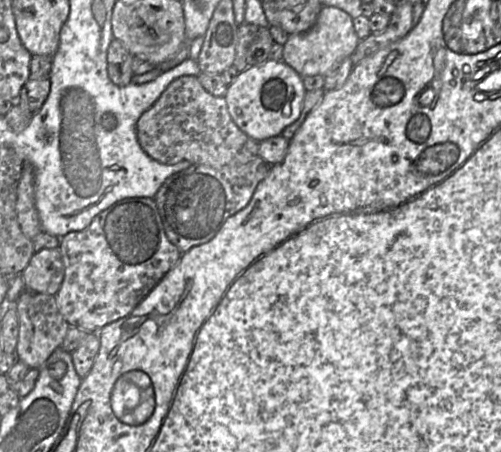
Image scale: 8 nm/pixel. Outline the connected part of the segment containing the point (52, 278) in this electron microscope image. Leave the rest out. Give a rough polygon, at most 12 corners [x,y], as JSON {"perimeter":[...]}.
{"perimeter":[[58,248],[35,252],[25,290],[56,295],[65,269]]}

